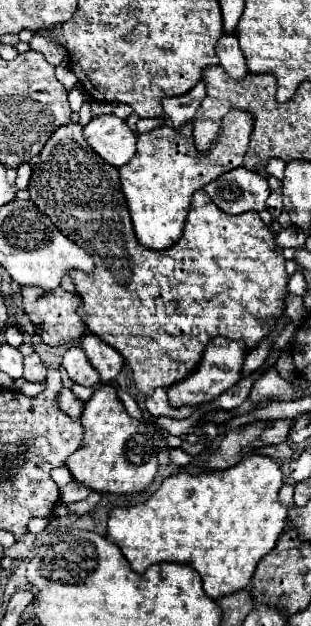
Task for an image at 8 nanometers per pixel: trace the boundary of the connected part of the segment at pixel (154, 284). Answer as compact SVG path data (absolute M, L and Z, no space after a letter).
M68 123L54 131L50 141L40 153L40 161L32 165L32 177L28 183L30 199L36 207L78 247L94 255L94 271L84 273L70 269L68 275L76 285L76 293L82 297L78 315L86 323L88 331L112 345L122 353L134 373L134 383L144 395L152 395L156 387L170 387L170 383L182 379L186 371L198 365L202 347L216 337L246 339L250 349L256 347L276 325L276 319L284 311L288 275L284 271L284 257L274 253L274 233L266 227L256 211L242 215L226 215L218 209L204 189L196 191L184 223L182 239L168 249L148 249L138 243L126 197L122 195L118 167L106 163L84 139L80 123Z

